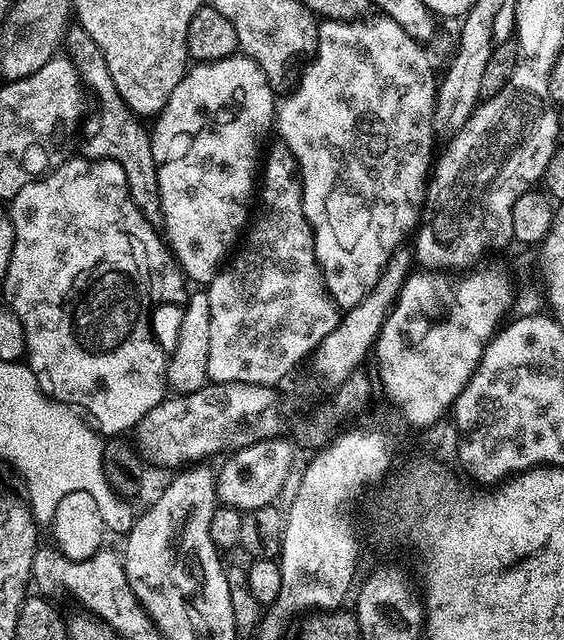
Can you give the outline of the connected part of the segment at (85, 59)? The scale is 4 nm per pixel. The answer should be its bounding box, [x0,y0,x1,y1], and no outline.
[63,26,164,226]

